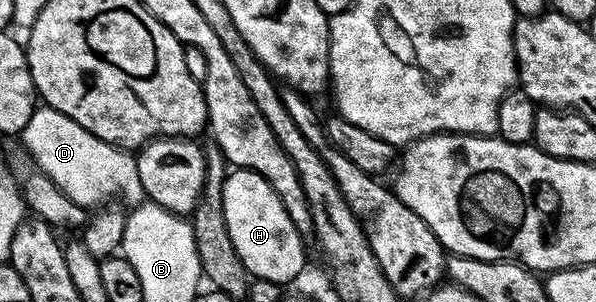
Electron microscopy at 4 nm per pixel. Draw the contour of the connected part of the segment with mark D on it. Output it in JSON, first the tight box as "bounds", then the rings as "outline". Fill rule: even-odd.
{"bounds":[19,106,146,209],"outline":[[[38,106],[19,133],[28,158],[42,171],[71,201],[80,207],[97,209],[108,204],[116,195],[121,195],[122,204],[130,203],[130,208],[137,208],[146,202],[143,181],[139,181],[137,160],[128,150],[111,145],[95,133],[83,129],[71,117],[59,113],[59,109]]]}

